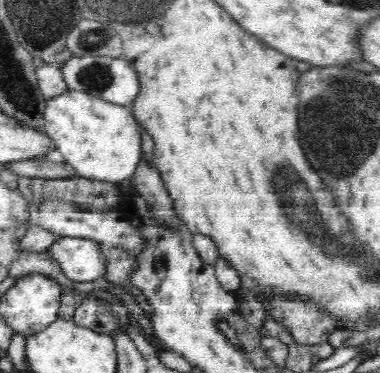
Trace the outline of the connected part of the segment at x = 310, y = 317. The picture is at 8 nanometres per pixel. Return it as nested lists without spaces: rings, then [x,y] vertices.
[[[268,295],[268,305],[272,301],[272,316],[274,321],[277,321],[278,325],[282,325],[285,329],[289,330],[292,337],[296,340],[296,343],[300,345],[320,345],[320,343],[326,343],[328,337],[332,334],[334,329],[340,327],[340,321],[336,317],[331,317],[330,313],[327,313],[326,309],[321,307],[314,307],[315,303],[298,303],[294,299],[270,299]]]

